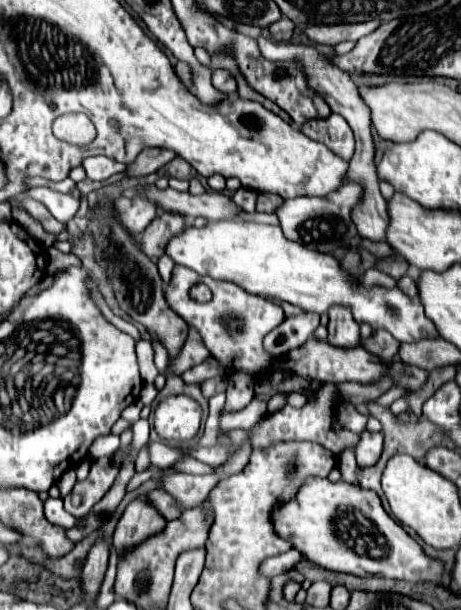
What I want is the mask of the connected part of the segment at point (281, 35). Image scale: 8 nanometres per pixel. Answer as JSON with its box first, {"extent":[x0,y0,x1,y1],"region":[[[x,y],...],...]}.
{"extent":[268,16,294,42],"region":[[[282,16],[282,20],[278,20],[278,22],[274,22],[270,28],[268,28],[268,34],[270,34],[270,38],[272,40],[282,40],[282,42],[288,42],[290,40],[290,36],[292,36],[292,30],[294,30],[294,22],[290,20],[290,18],[286,18],[286,16]]]}

